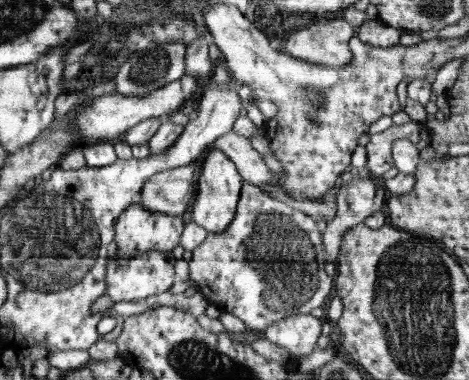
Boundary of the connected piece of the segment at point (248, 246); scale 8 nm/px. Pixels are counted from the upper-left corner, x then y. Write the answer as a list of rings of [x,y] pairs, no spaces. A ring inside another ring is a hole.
[[[243,181],[243,191],[240,193],[239,207],[236,209],[236,219],[233,219],[229,227],[221,232],[208,232],[205,241],[197,247],[197,249],[192,251],[192,259],[188,261],[188,265],[189,275],[191,275],[191,279],[195,281],[194,291],[197,291],[210,305],[217,307],[219,311],[230,313],[238,317],[245,324],[248,331],[260,334],[265,332],[265,330],[277,321],[285,320],[289,317],[311,314],[313,310],[321,308],[321,305],[325,303],[325,299],[329,297],[329,293],[333,291],[331,276],[325,273],[325,251],[323,251],[321,233],[319,233],[319,229],[317,229],[316,220],[308,214],[288,206],[283,201],[272,198],[260,187],[251,185],[247,183],[247,181]]]

